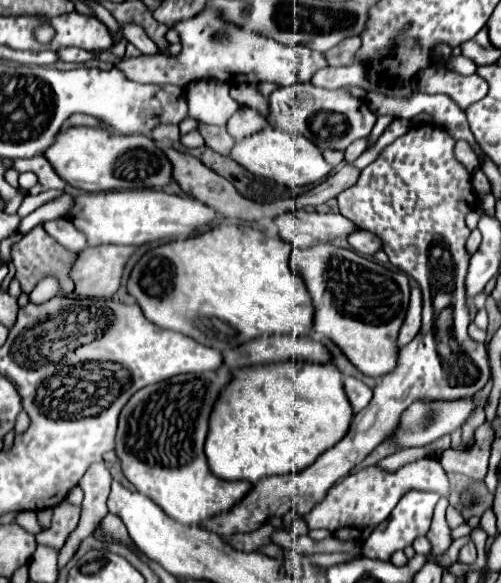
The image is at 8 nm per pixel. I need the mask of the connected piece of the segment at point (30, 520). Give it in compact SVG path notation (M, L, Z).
M22 511L22 513L18 515L16 523L20 523L28 533L34 533L34 535L40 533L40 531L44 531L44 527L38 523L38 517L36 517L34 511Z

